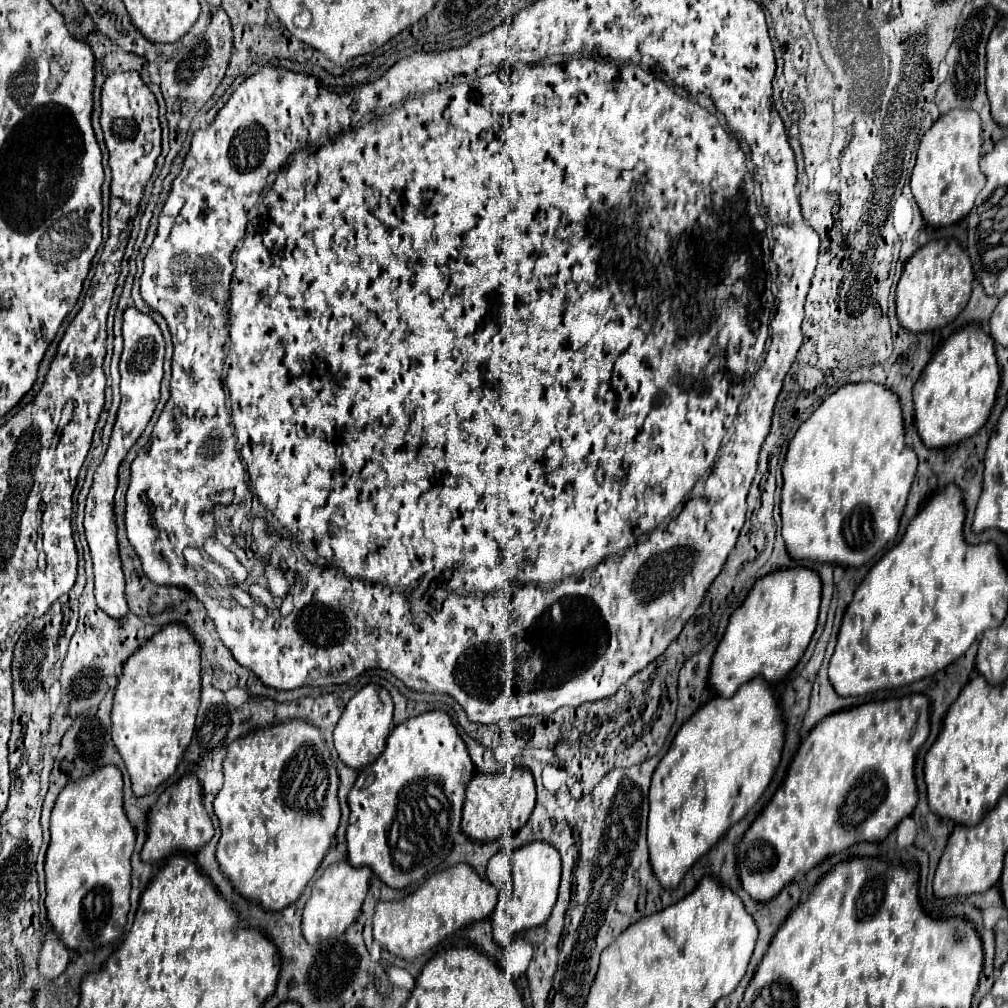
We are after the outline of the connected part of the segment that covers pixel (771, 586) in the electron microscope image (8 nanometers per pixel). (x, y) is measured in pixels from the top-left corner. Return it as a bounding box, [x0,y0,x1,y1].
[710,568,820,698]

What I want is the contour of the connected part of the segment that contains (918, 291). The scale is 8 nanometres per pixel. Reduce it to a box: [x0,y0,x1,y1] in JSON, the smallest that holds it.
[896,238,974,334]

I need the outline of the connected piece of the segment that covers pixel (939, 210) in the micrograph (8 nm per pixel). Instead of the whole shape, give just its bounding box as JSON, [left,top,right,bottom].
[910,110,984,226]

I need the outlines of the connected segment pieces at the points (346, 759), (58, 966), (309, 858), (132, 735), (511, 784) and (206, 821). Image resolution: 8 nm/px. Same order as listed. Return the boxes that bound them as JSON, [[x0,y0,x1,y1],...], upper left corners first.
[[334,684,394,770],[38,930,70,978],[214,718,340,912],[112,624,200,796],[462,766,536,842],[142,774,214,862]]

